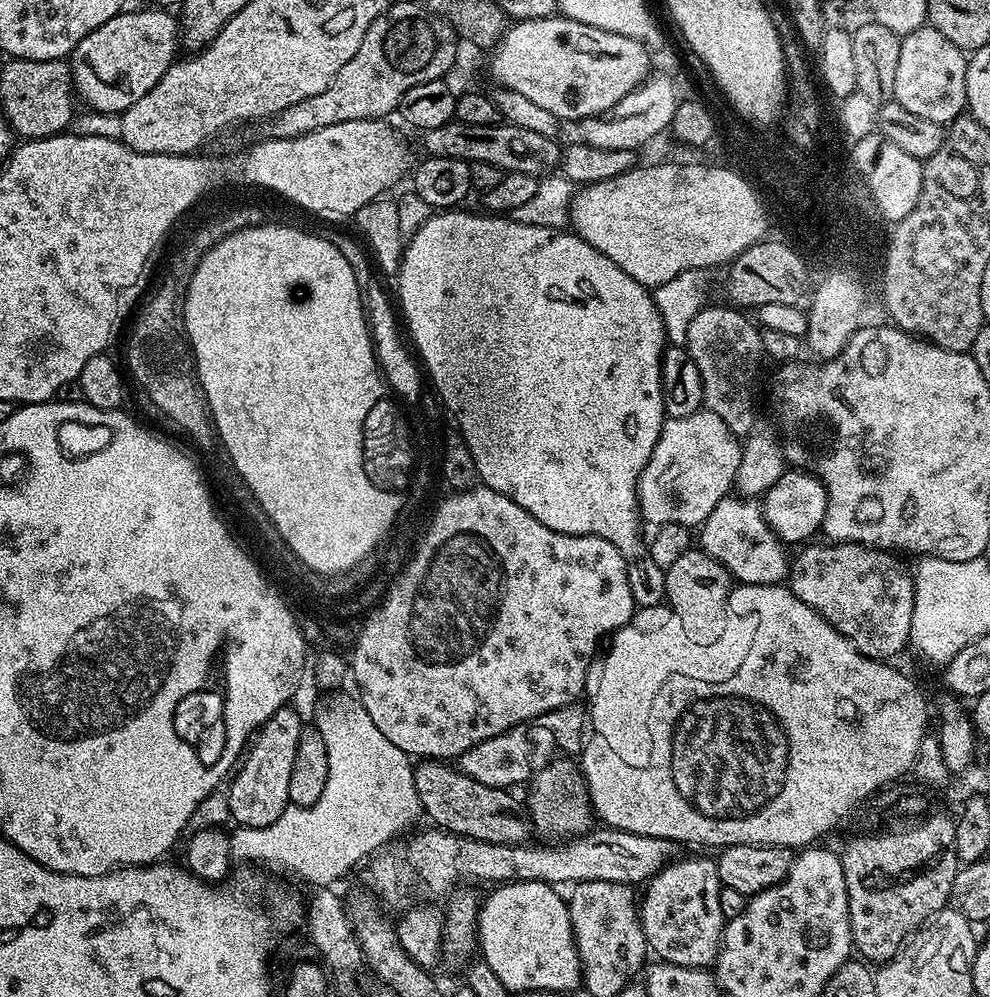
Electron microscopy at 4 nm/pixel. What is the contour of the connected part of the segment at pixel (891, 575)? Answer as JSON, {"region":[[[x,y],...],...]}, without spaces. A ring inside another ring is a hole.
{"region":[[[809,543],[795,553],[790,564],[790,587],[792,593],[806,606],[810,606],[834,630],[838,630],[854,647],[871,660],[891,661],[912,638],[912,615],[914,614],[914,590],[916,582],[911,567],[903,564],[899,555],[882,548],[868,548],[864,544]]]}

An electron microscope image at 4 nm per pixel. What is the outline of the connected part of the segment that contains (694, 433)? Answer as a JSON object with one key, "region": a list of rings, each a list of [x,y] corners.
{"region":[[[701,410],[686,418],[665,419],[658,442],[650,454],[650,462],[640,475],[636,497],[640,503],[640,514],[652,526],[661,524],[686,524],[699,526],[712,513],[714,506],[733,491],[738,474],[738,462],[742,444],[733,432],[718,418],[718,414]]]}

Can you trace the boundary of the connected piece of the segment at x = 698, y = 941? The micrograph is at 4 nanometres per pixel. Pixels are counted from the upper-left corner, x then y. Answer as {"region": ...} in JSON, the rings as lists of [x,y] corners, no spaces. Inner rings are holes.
{"region":[[[688,856],[685,860],[677,858],[647,881],[638,904],[640,921],[649,949],[655,955],[657,952],[663,963],[687,968],[715,965],[726,923],[719,902],[721,887],[715,859],[707,860],[704,856]]]}

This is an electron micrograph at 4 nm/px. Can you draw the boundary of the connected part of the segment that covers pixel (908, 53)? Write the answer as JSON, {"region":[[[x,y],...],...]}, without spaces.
{"region":[[[925,26],[903,37],[898,50],[898,67],[894,77],[895,103],[906,106],[906,110],[926,118],[930,122],[951,125],[965,111],[966,70],[968,60],[946,34],[937,28]]]}

